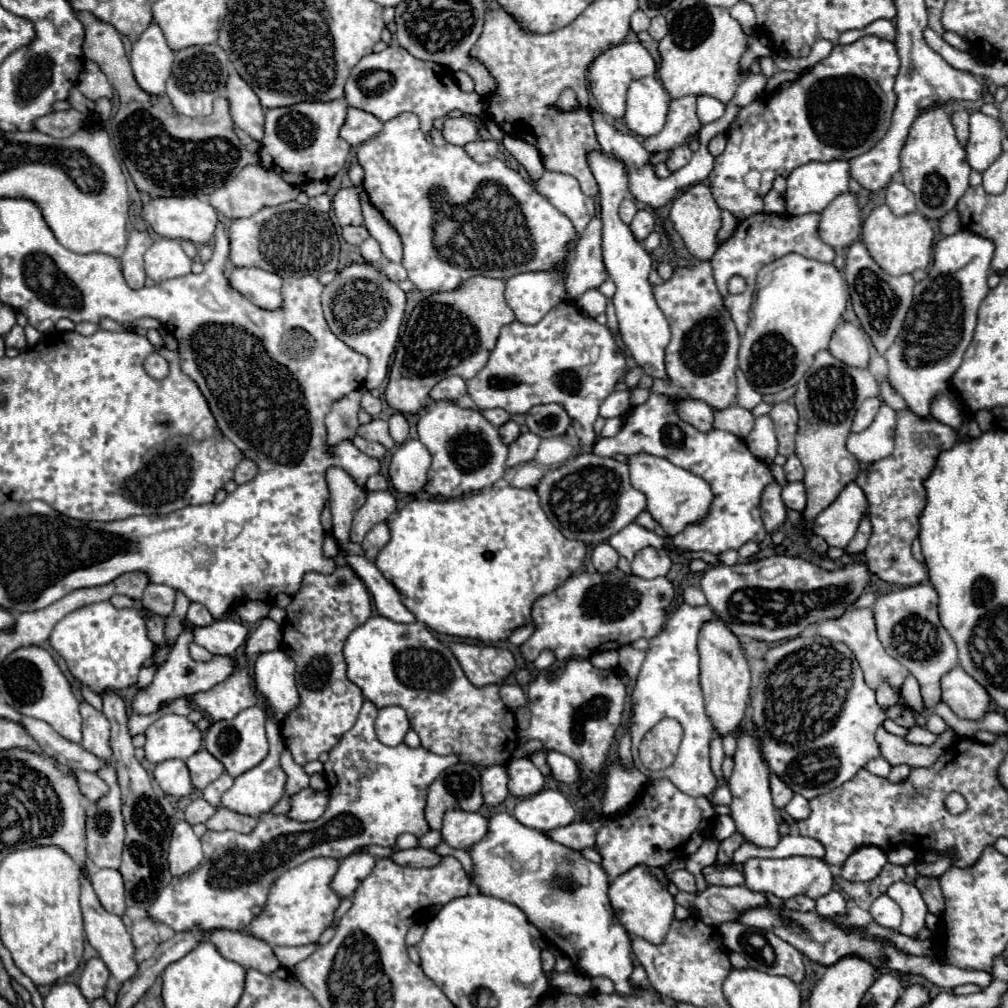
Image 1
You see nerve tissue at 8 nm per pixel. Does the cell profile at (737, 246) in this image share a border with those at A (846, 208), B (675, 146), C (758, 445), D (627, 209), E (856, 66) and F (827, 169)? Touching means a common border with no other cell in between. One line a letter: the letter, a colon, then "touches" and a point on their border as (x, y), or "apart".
A: touches (820, 238)
B: apart
C: apart
D: apart
E: touches (750, 215)
F: touches (802, 213)

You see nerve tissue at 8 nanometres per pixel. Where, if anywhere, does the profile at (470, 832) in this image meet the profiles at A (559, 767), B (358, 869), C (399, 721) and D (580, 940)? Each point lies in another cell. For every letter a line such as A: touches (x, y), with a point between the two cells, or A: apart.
A: apart
B: apart
C: apart
D: touches (484, 834)

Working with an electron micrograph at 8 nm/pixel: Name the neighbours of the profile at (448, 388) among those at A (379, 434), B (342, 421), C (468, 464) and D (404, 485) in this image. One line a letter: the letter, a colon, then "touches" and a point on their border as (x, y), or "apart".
A: apart
B: apart
C: touches (447, 399)
D: apart

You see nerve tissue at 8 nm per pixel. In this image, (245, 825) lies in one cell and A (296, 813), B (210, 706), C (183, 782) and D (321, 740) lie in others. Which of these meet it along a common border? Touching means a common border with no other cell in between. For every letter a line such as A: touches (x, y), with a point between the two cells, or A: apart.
A: apart
B: apart
C: apart
D: apart

